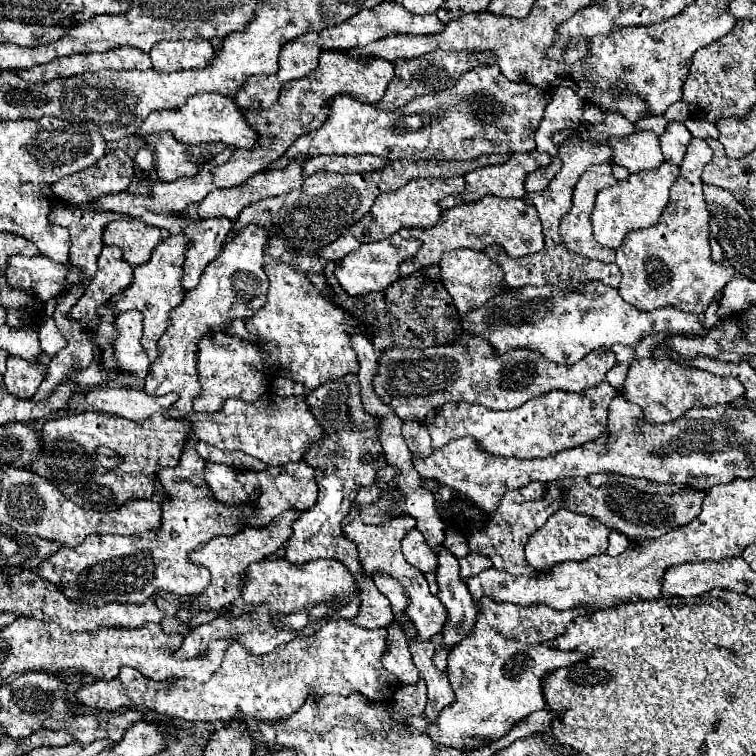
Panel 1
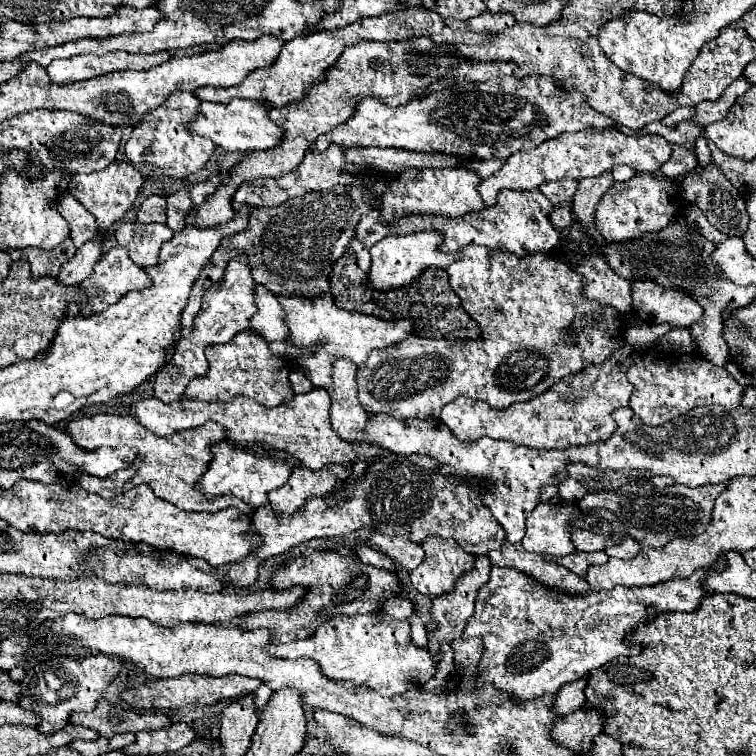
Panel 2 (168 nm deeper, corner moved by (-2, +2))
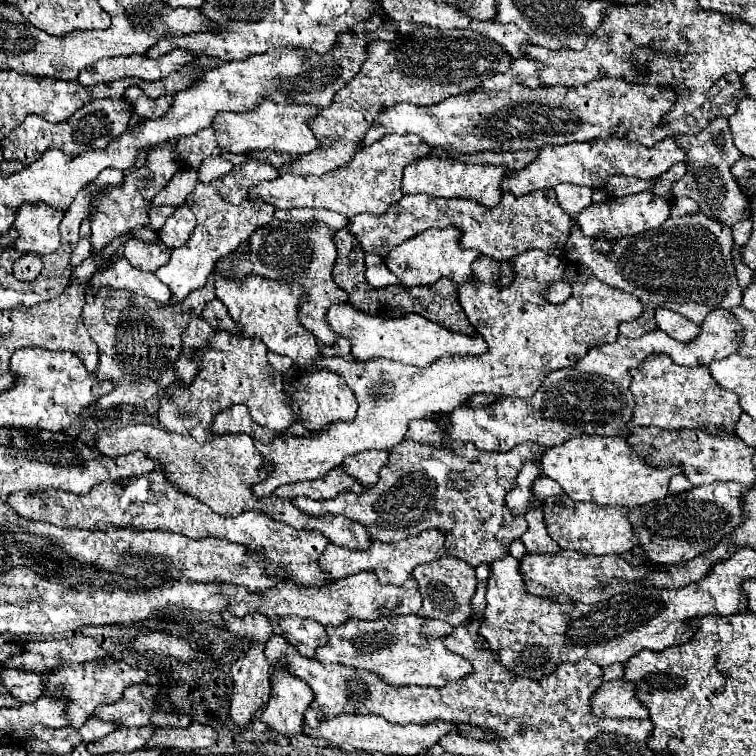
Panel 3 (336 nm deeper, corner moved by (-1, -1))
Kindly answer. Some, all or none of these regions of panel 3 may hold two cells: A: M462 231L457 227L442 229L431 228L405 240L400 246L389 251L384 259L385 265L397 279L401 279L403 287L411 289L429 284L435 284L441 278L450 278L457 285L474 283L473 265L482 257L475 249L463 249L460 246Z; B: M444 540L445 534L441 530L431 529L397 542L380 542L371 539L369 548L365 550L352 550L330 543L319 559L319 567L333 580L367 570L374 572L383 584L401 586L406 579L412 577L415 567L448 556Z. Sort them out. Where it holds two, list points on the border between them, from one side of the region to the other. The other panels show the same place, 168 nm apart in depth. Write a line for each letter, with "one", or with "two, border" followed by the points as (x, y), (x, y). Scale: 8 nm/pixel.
A: one
B: one

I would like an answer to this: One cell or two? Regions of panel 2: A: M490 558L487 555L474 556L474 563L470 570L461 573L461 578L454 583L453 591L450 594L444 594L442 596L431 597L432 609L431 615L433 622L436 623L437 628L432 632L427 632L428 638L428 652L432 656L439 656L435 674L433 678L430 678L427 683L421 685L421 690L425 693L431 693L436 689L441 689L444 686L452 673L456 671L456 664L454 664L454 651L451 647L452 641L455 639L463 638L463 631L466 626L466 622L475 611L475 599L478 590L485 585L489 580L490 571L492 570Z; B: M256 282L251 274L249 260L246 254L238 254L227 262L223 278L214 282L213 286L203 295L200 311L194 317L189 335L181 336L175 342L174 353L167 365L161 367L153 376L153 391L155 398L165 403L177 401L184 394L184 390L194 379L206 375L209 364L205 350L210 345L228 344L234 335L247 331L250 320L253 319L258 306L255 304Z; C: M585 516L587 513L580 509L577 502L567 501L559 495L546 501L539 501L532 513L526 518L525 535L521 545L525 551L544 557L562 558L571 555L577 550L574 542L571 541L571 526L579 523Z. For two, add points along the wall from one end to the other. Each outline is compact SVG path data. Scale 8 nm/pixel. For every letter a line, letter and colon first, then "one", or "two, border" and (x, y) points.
A: one
B: one
C: one

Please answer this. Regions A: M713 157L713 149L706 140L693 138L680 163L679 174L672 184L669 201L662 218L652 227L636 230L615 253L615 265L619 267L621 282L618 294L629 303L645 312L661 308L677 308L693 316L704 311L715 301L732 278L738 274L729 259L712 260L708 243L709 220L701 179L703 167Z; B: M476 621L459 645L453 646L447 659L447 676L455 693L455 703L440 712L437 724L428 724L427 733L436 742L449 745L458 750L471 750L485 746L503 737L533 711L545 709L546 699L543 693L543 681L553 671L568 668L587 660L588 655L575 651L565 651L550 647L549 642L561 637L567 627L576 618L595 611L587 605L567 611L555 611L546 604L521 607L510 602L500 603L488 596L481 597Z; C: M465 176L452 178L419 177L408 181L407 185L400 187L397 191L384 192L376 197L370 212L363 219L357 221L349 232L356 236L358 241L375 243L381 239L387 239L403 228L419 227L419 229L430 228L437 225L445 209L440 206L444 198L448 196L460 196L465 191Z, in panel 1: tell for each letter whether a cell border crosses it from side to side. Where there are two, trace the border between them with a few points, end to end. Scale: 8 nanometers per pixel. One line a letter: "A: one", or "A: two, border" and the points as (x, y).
A: one
B: one
C: one

